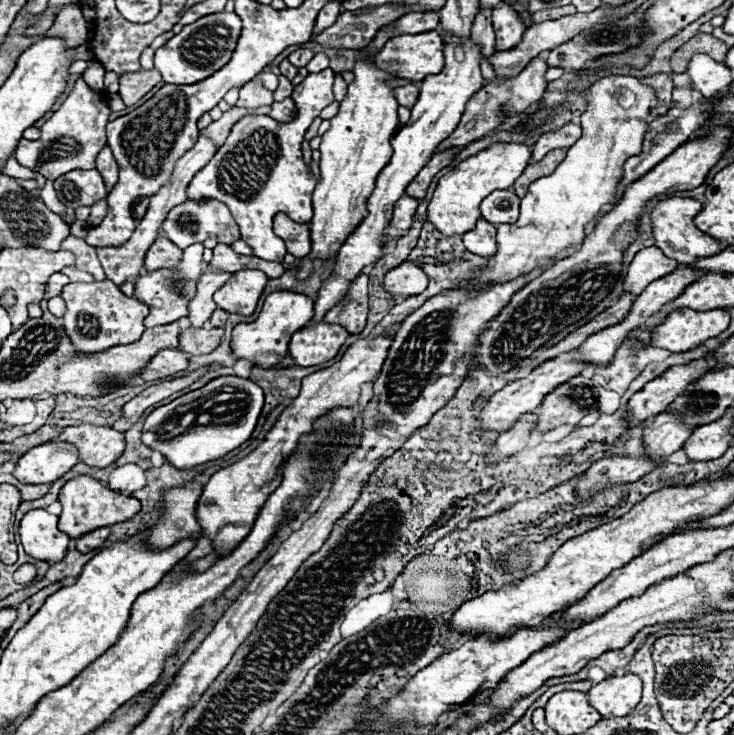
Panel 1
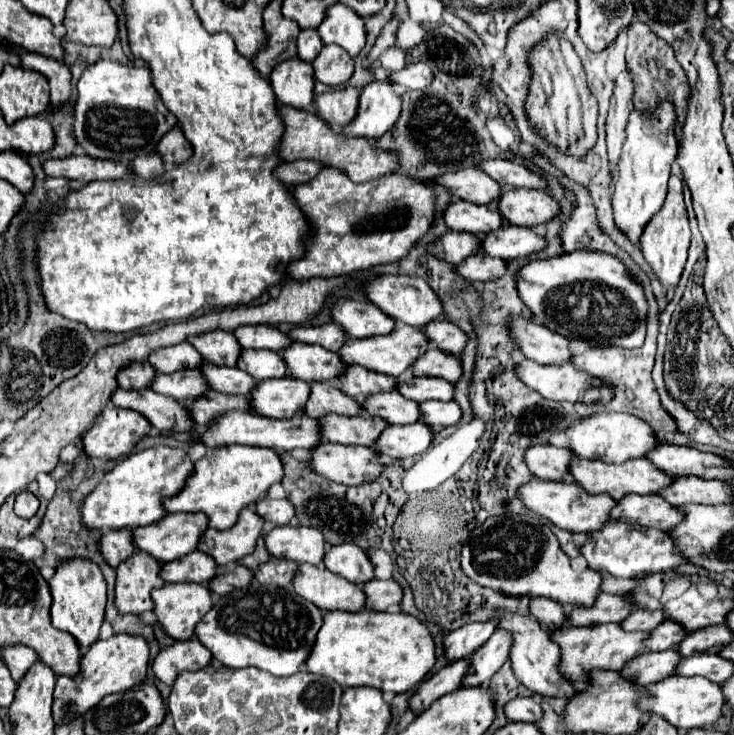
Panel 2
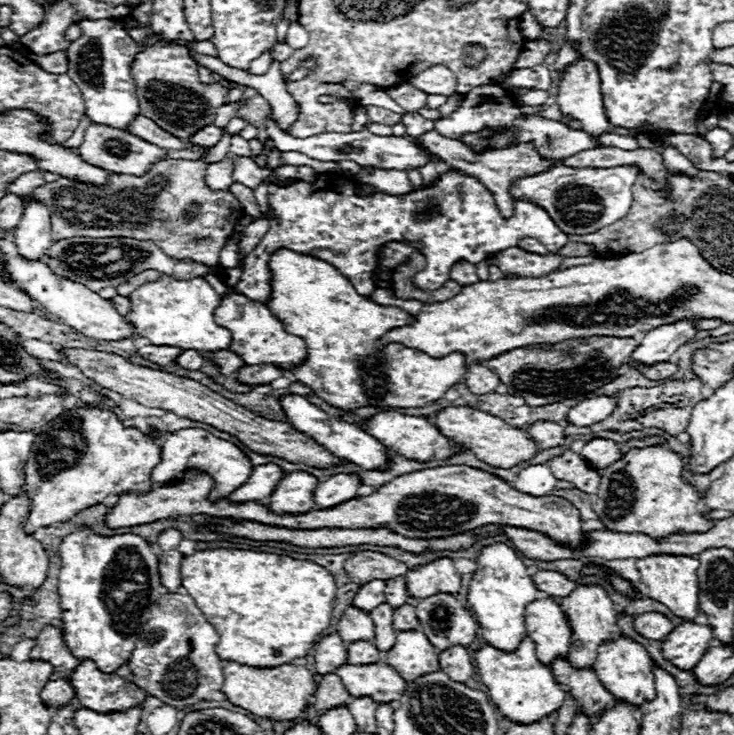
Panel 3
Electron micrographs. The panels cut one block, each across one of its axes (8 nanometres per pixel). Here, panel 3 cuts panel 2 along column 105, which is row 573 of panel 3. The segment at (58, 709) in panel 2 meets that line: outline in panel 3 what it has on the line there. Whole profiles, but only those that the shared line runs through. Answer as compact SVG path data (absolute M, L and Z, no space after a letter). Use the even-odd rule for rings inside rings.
M658 554L658 556L646 556L636 560L640 582L644 584L646 596L652 600L658 600L660 604L668 606L674 616L694 620L698 614L698 560L692 556L674 556L674 554Z

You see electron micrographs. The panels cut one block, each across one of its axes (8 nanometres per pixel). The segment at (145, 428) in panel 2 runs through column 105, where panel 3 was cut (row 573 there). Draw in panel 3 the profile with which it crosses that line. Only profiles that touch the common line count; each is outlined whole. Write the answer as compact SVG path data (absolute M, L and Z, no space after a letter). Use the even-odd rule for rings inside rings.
M440 558L426 566L418 566L408 572L404 580L408 584L408 594L414 598L428 598L434 594L454 596L460 590L460 574L450 558Z

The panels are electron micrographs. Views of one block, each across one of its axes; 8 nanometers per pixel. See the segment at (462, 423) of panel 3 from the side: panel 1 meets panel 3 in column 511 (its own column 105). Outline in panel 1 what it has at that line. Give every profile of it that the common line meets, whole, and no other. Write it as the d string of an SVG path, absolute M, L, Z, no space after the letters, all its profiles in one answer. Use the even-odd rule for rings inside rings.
M80 424L68 426L58 440L70 442L80 450L82 462L96 468L106 468L116 462L126 446L124 434L110 428L110 426L94 426L94 424Z

